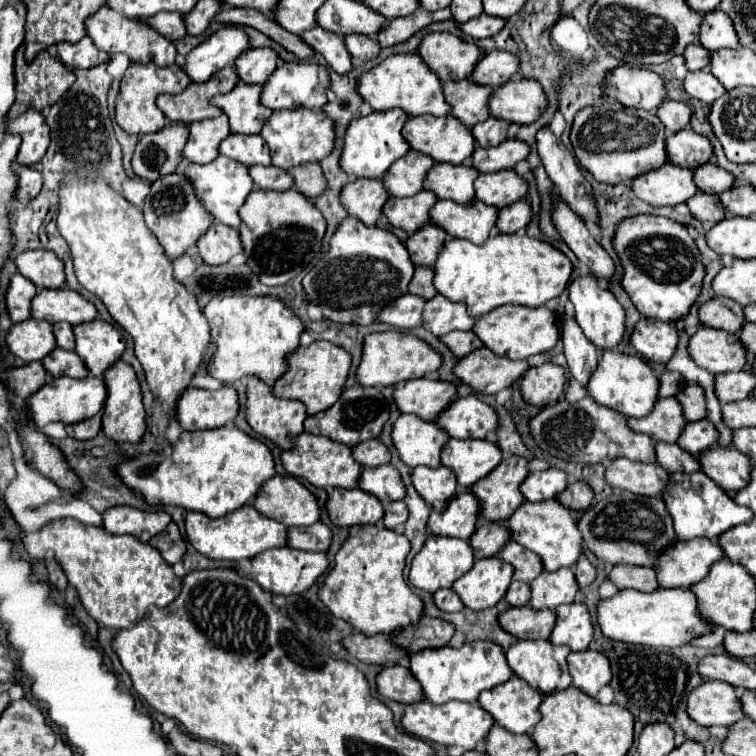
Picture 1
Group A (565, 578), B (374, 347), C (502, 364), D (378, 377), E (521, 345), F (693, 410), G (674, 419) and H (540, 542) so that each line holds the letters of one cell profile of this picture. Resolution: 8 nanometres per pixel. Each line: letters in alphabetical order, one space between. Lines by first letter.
A
B D
C
E
F
G
H

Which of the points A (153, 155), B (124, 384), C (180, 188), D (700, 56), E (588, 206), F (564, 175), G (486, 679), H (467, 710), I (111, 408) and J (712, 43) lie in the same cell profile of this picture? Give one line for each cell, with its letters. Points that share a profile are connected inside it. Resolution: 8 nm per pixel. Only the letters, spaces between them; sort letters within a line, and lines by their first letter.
A
B I
C
D
E F
G
H
J

